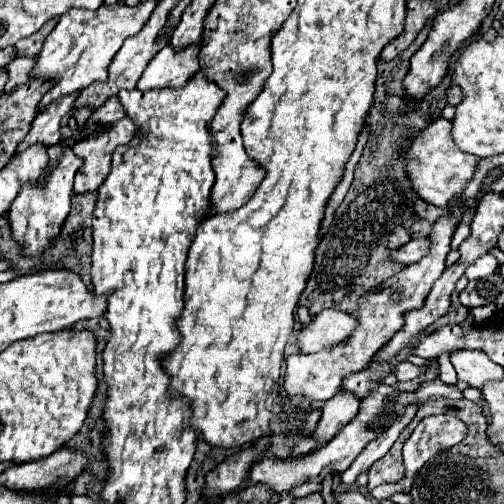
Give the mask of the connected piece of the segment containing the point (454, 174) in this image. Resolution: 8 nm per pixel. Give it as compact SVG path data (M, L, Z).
M437 118L423 132L419 132L417 138L413 138L411 148L407 152L407 172L409 172L409 178L413 180L413 188L425 202L435 204L439 208L447 208L449 198L463 194L463 188L475 176L475 168L479 162L477 156L457 148L451 136L451 130L453 130L451 120Z

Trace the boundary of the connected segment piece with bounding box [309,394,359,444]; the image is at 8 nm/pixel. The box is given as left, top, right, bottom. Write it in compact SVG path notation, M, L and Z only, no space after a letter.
M335 394L329 402L323 404L323 414L317 422L315 432L309 436L317 444L327 444L353 416L359 412L359 400L347 394Z

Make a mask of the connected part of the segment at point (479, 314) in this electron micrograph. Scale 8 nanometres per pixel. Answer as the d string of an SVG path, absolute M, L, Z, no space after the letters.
M491 302L491 304L471 309L471 316L473 316L473 322L480 325L488 322L497 312L496 304Z

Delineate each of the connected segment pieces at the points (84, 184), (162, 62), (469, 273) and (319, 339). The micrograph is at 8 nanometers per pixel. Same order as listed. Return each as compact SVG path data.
M125 116L117 122L106 124L105 130L77 142L73 146L73 154L83 158L83 166L75 174L73 194L95 192L109 176L113 150L127 144L135 132L137 126Z
M167 44L147 64L143 76L137 82L137 90L147 92L155 88L185 86L187 80L193 76L193 72L199 70L197 54L199 54L199 44L197 48L193 48L193 52L183 52L181 56L177 56L177 52L173 52L173 48L169 48Z
M485 254L481 258L477 258L467 270L465 270L465 276L469 280L479 280L479 278L485 278L489 274L493 274L495 270L499 268L499 262L495 260L493 254Z
M327 308L319 312L309 326L305 326L299 334L301 352L321 352L325 348L333 348L347 338L353 336L357 330L359 320L353 314Z

